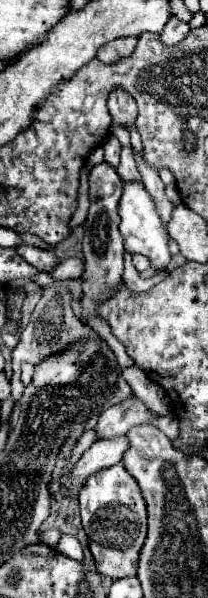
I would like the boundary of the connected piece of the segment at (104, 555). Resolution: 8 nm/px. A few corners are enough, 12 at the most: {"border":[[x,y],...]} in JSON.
{"border":[[123,464],[83,484],[97,572],[135,576],[147,506]]}

